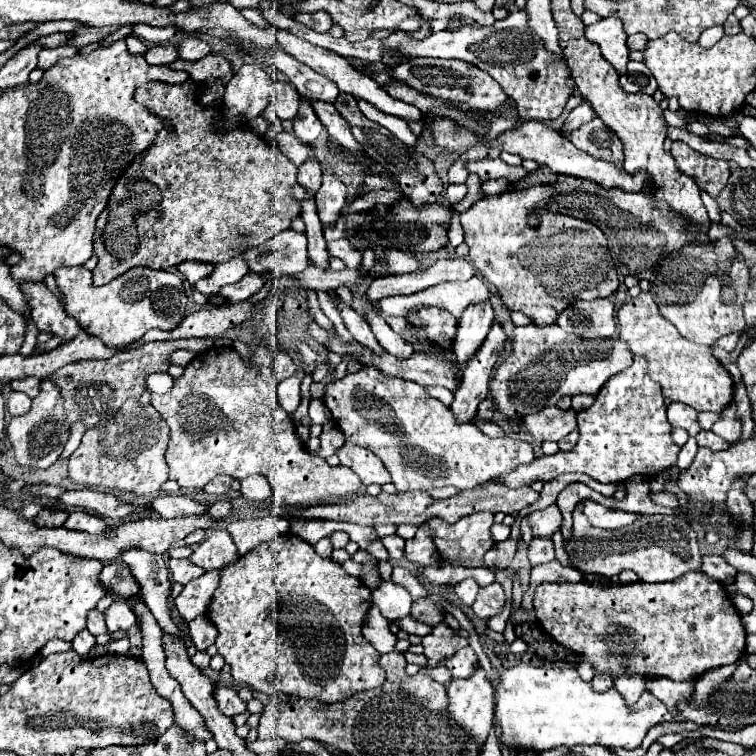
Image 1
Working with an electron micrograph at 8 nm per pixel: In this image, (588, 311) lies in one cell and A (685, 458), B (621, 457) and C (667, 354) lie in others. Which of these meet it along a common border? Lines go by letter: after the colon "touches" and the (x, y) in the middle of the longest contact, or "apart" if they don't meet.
A: apart
B: apart
C: touches (616, 320)

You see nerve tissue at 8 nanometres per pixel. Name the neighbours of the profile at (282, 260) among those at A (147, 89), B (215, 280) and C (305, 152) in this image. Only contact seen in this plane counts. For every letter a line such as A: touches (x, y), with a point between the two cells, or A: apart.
A: touches (267, 240)
B: touches (246, 261)
C: apart

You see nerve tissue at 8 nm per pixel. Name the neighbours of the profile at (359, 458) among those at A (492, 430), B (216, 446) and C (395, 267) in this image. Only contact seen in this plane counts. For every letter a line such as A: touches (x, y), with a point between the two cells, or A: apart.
A: apart
B: touches (353, 472)
C: apart

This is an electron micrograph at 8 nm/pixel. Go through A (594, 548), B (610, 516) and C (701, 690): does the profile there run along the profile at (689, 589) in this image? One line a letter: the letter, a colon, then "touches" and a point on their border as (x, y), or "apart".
A: touches (669, 579)
B: apart
C: touches (716, 668)

